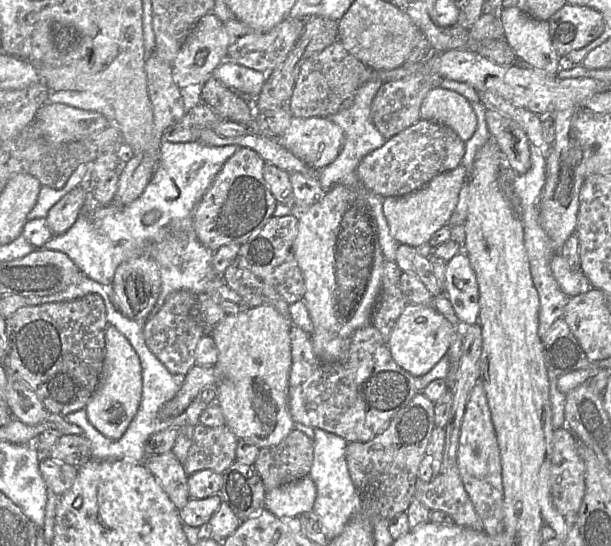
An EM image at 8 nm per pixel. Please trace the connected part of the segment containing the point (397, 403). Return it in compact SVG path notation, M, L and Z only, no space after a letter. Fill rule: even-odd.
M370 324L353 333L346 355L333 362L323 361L315 354L311 335L300 327L292 325L289 334L292 364L289 372L288 406L295 423L336 434L347 442L367 442L382 433L392 417L419 392L416 377L394 361L388 341Z

